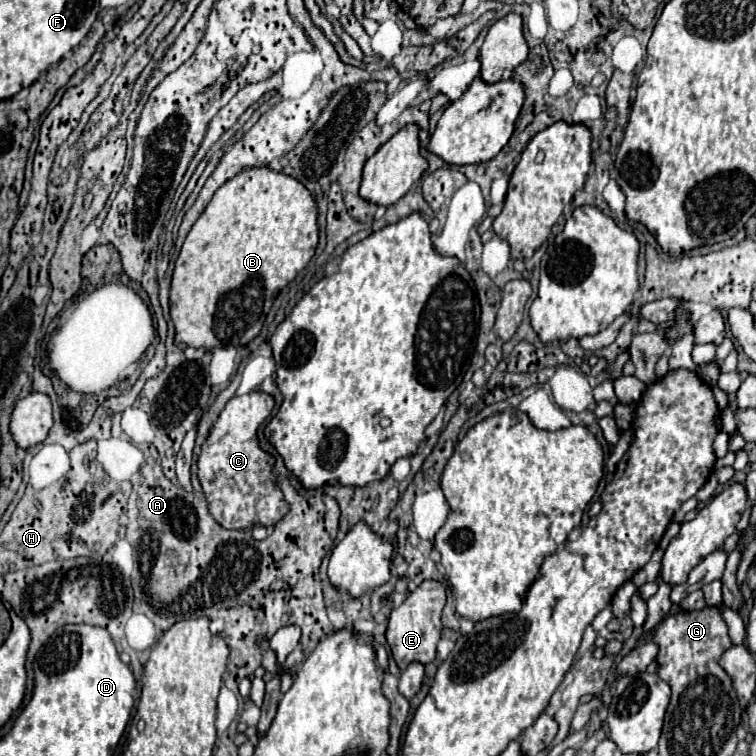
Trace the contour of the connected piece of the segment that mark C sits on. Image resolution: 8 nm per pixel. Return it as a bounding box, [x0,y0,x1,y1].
[198,391,290,531]

